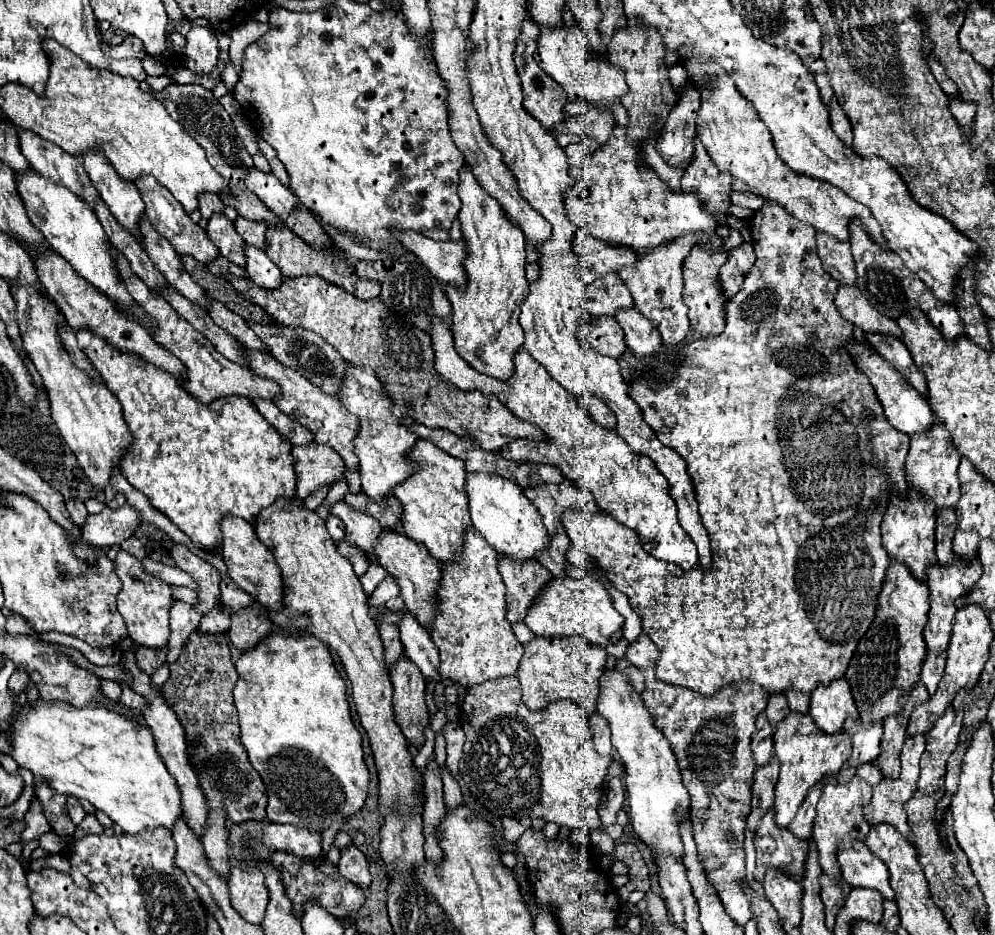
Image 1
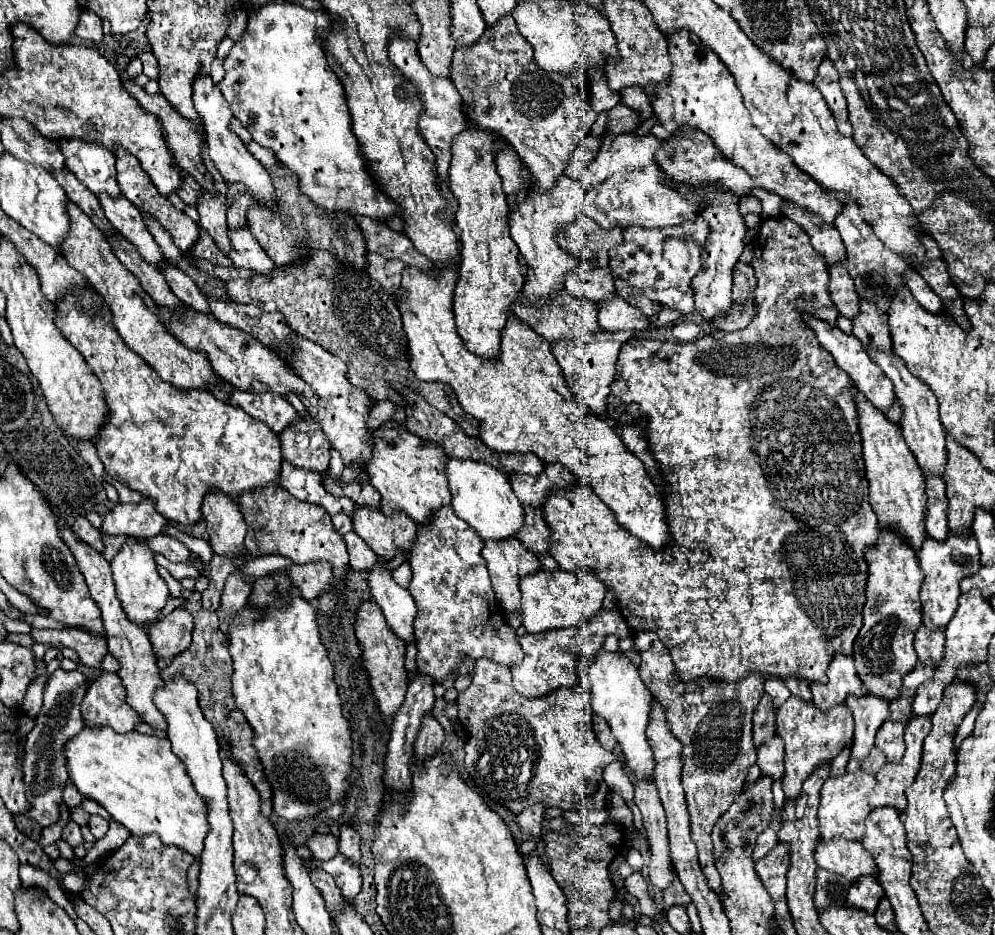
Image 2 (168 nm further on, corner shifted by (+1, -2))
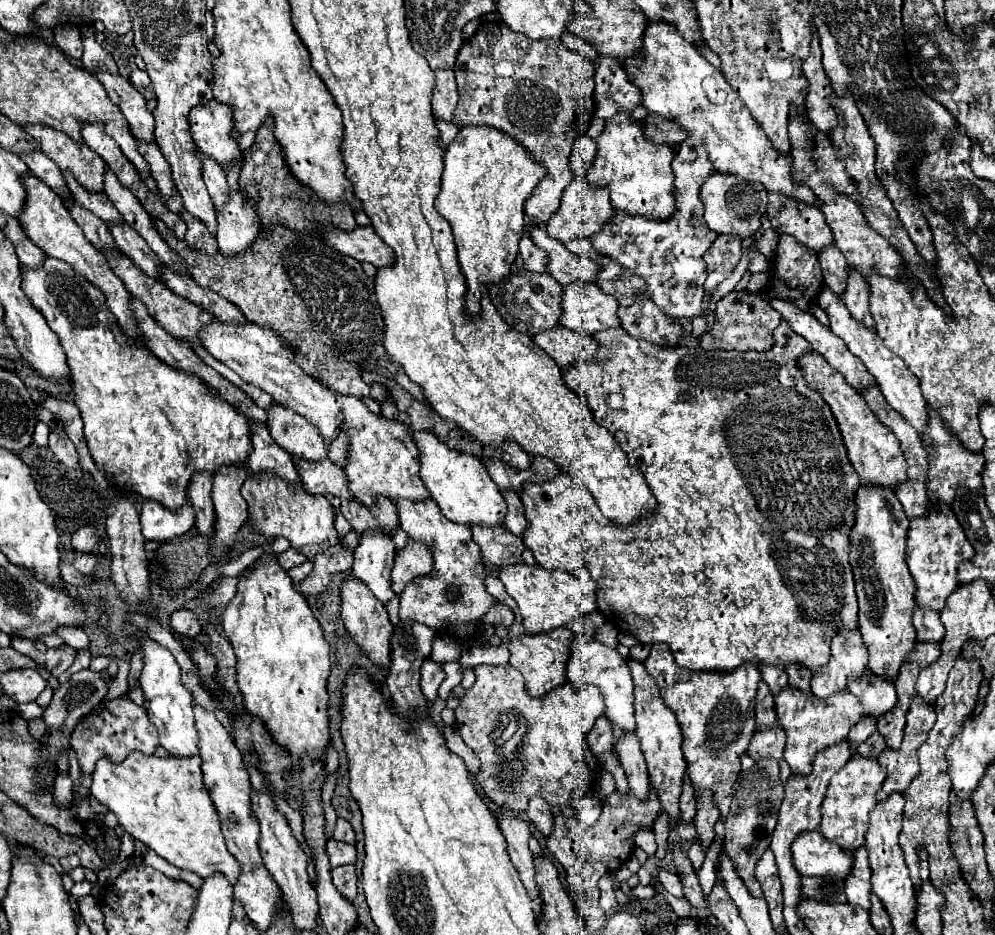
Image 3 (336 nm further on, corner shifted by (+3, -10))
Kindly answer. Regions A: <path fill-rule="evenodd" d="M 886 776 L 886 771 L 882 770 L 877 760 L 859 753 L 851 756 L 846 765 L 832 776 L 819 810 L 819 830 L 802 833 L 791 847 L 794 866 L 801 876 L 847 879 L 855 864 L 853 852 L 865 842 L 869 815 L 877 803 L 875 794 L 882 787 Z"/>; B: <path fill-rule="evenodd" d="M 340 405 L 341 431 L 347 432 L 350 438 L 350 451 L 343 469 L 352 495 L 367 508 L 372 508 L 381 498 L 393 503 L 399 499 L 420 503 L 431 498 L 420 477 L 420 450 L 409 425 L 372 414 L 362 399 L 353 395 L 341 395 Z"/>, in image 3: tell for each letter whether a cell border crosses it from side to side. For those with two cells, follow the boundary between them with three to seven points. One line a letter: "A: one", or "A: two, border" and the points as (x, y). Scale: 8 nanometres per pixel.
A: two, border (819, 830), (830, 842), (852, 853)
B: one

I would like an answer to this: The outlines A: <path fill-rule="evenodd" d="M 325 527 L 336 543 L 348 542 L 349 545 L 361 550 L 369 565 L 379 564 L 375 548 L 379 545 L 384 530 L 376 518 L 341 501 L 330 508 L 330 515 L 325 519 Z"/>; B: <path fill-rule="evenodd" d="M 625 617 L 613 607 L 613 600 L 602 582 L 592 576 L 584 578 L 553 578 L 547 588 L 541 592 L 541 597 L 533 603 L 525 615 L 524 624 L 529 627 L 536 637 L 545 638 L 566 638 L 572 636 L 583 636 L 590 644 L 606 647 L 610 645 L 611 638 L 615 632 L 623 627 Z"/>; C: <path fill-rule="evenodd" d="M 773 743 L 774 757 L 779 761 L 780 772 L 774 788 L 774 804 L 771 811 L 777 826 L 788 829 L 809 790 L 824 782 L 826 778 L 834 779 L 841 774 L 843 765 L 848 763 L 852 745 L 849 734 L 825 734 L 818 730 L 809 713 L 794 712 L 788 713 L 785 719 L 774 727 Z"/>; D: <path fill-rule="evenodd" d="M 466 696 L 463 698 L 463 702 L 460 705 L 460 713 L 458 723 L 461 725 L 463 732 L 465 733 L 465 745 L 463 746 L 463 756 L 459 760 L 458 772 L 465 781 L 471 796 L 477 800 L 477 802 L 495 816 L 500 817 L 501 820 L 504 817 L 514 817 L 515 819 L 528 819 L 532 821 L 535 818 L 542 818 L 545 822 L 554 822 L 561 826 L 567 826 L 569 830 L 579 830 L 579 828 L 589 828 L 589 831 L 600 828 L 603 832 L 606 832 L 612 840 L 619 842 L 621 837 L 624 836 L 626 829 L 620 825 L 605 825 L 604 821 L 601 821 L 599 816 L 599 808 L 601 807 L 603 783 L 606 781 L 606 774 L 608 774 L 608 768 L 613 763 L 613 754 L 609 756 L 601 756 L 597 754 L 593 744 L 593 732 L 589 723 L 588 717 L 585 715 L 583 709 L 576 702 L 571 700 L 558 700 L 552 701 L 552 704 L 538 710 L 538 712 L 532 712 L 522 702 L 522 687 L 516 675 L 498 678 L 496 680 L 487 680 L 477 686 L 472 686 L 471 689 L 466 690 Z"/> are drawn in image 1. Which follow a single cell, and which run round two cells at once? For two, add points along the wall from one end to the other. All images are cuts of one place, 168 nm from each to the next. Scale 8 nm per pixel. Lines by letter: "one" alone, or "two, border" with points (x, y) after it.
A: two, border (330, 514), (332, 513), (342, 520), (345, 527), (342, 540)
B: one
C: one
D: one

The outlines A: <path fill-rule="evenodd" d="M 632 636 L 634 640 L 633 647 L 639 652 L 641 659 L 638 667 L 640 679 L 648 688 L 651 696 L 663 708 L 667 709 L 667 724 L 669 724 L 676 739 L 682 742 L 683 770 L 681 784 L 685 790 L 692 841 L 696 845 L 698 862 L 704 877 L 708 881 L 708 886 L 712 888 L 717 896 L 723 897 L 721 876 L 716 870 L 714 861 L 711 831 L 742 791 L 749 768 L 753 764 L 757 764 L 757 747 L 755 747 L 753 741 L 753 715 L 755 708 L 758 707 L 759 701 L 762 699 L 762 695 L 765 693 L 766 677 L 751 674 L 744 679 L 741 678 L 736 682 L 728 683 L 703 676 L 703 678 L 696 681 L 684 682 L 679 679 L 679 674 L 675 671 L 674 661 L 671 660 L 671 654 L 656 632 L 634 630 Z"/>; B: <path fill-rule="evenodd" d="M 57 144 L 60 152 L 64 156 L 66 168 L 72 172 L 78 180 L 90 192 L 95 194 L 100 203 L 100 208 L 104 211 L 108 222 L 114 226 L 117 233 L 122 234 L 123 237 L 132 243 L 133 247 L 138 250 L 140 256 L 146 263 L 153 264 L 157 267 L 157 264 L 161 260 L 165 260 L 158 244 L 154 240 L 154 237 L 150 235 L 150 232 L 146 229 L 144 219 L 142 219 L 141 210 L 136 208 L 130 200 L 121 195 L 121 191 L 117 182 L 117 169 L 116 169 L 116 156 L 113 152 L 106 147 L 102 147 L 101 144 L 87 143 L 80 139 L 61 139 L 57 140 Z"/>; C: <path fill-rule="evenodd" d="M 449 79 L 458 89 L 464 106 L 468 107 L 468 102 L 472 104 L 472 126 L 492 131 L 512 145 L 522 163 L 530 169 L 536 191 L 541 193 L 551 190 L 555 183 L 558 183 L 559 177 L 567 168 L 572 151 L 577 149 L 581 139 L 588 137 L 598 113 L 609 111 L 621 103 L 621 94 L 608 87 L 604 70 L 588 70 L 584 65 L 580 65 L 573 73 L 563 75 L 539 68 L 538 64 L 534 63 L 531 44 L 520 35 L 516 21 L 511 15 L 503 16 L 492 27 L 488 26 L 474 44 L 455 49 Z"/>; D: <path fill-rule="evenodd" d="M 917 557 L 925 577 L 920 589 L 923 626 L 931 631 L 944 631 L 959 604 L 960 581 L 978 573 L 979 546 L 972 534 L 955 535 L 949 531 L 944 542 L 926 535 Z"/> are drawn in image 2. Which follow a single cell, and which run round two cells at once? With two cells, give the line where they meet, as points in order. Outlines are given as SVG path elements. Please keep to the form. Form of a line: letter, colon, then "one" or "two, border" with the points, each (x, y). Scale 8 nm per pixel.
A: one
B: two, border (95, 194), (104, 192), (113, 196), (121, 195)
C: two, border (588, 70), (589, 99), (591, 107), (597, 113)
D: one

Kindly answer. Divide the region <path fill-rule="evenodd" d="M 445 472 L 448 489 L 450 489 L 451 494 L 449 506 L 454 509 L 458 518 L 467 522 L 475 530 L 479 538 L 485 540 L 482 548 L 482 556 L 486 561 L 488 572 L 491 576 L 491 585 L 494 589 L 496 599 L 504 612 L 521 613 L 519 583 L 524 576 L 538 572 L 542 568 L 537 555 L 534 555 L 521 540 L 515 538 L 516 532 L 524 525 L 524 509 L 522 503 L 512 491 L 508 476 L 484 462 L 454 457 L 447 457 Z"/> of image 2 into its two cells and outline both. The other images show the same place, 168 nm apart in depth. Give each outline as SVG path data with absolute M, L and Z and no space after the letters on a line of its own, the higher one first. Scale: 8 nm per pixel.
M447 457L445 465L451 501L456 516L475 530L482 540L513 539L524 525L523 505L512 491L508 476L484 462Z
M513 537L513 539L507 540L485 540L482 556L486 561L488 572L491 576L491 585L496 599L503 608L503 611L521 613L519 583L524 576L542 569L537 555L534 555L521 540Z

